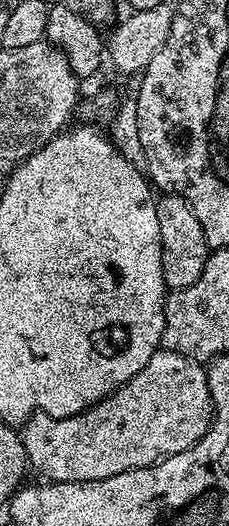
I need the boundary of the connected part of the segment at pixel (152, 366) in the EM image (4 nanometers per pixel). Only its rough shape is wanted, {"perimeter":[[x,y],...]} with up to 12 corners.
{"perimeter":[[164,347],[70,417],[33,414],[49,483],[158,465],[213,426],[206,366]]}

